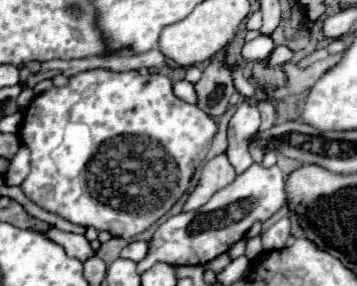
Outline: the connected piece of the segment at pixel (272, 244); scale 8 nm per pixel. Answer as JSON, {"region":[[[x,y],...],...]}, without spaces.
{"region":[[[283,218],[271,226],[262,236],[264,251],[272,251],[285,247],[290,237],[290,228],[289,218]]]}

